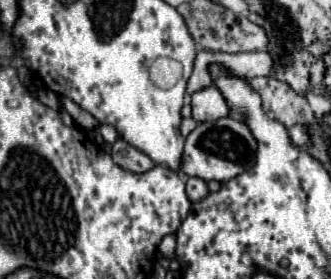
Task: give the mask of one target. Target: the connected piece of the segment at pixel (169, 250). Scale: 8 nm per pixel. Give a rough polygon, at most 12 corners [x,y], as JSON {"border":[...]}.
{"border":[[165,235],[159,253],[167,259],[175,257],[175,235]]}

